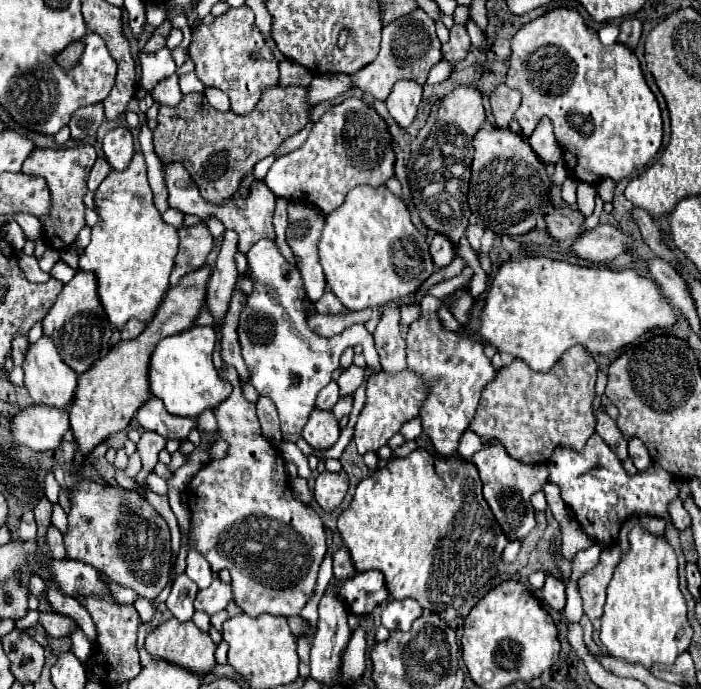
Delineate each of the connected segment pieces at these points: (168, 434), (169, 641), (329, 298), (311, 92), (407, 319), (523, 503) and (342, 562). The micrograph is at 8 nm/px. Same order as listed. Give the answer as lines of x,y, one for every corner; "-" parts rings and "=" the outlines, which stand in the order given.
148,397
138,409
136,419
142,429
160,433
166,439
186,439
188,431
196,427
194,417
172,417
158,397
=
174,617
164,621
162,625
154,627
148,631
146,635
146,651
156,655
156,657
164,657
170,663
176,663
180,667
186,669
194,669
198,673
206,673
208,669
212,669
216,665
214,659
214,651
216,651
216,643
212,641
210,633
198,629
194,625
194,621
188,621
188,625
184,625
182,621
176,621
=
326,289
326,293
314,303
314,307
318,313
324,313
324,315
336,315
344,311
344,307
340,305
340,301
336,301
336,295
330,289
=
316,75
308,87
308,103
316,105
326,99
334,99
352,87
352,81
348,75
=
402,305
402,325
410,325
412,321
420,319
422,309
420,305
=
500,441
484,443
482,449
472,455
472,463
476,463
480,471
480,479
484,483
484,499
494,511
494,517
498,519
504,533
510,539
524,539
536,525
530,495
548,483
548,469
544,469
544,465
526,465
524,461
508,457
508,451
504,445
500,445
=
340,547
338,551
334,551
334,577
340,581
354,575
358,575
358,571
352,565
352,557
348,557
348,549

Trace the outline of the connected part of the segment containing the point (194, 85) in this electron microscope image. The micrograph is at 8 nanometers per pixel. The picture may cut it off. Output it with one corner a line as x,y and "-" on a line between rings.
184,73
180,75
180,89
182,93
194,93
194,91
204,91
204,85
198,81
196,73

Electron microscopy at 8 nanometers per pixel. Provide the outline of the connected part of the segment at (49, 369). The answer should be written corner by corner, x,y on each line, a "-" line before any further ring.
42,335
36,343
28,345
22,369
24,369
24,387
28,389
34,403
68,407
70,401
74,399
78,375
72,373
72,369
68,369
68,365
64,365
64,361
60,361
60,355
56,353
56,345
52,345
52,341
48,341
48,337

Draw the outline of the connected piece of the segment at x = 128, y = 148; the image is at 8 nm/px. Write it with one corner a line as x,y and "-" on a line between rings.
116,127
104,137
104,155
112,169
122,171
128,167
132,155
134,155
134,141
132,133
126,127

